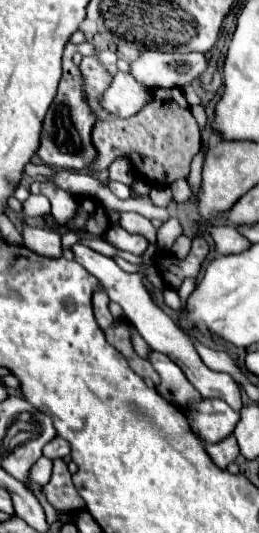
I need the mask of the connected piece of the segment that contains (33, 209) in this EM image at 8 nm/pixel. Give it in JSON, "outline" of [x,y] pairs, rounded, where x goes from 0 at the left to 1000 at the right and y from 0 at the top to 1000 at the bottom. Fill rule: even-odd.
{"outline":[[[151,368],[151,371],[135,371],[135,375],[120,375],[120,371],[104,371],[97,379],[89,379],[89,413],[97,409],[120,409],[120,405],[166,405],[166,402],[181,402],[189,398],[189,375],[174,371],[174,368]]]}

